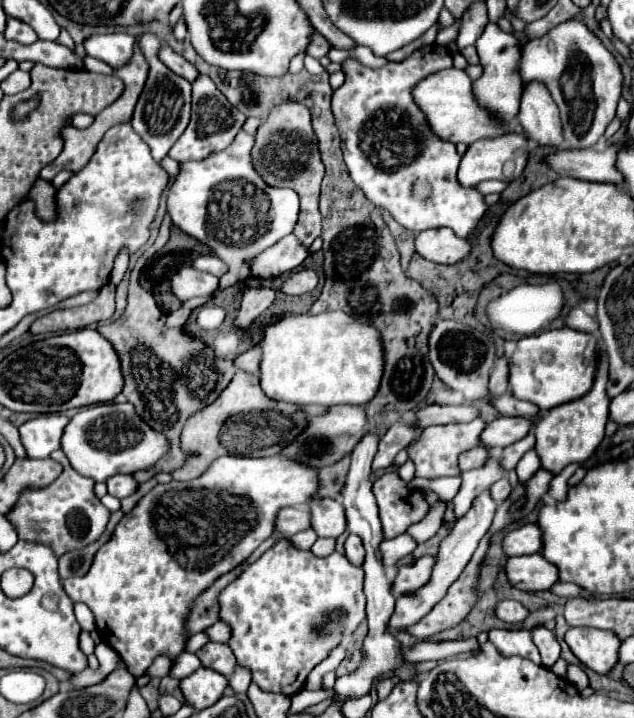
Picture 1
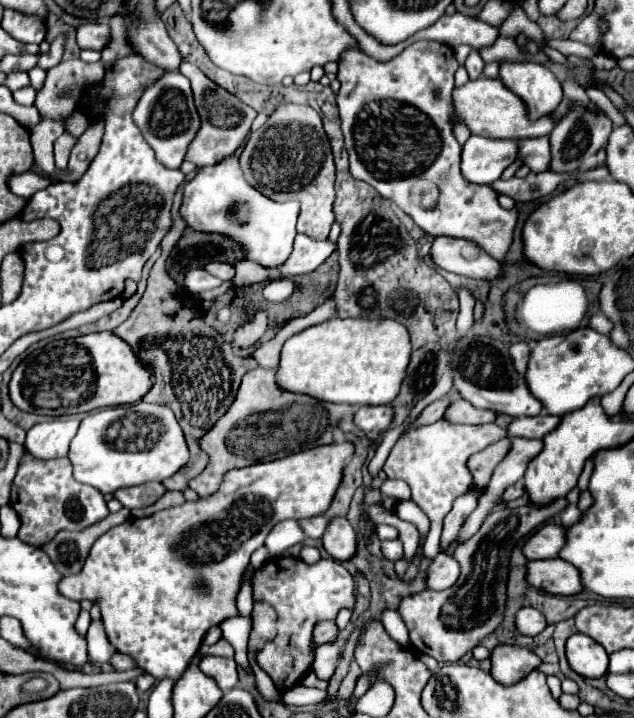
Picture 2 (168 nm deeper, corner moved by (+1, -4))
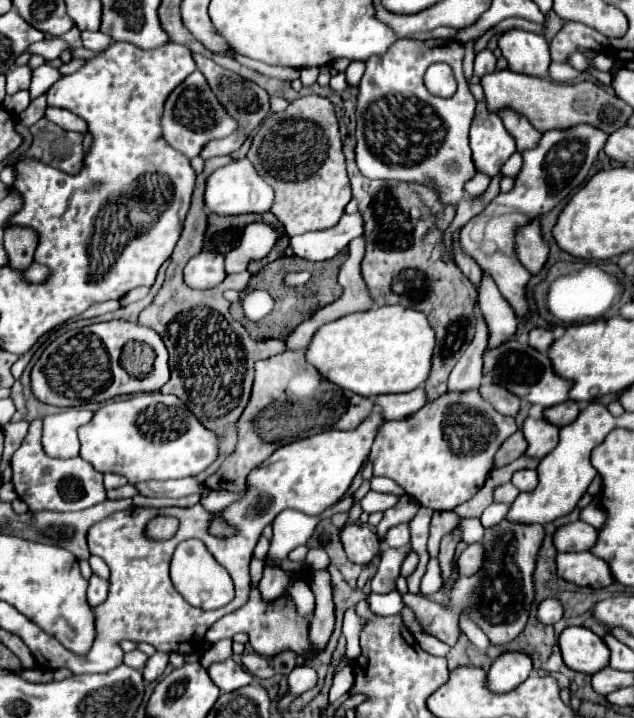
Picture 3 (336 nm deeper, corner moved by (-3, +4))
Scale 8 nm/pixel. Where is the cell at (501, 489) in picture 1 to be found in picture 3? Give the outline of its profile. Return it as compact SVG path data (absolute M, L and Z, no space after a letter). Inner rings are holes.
M518 470L512 476L512 484L522 492L534 490L538 486L538 474L536 474L536 470Z

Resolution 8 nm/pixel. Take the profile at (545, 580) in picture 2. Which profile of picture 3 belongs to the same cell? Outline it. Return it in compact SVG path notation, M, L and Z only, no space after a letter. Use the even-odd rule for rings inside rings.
M592 552L558 554L556 564L558 564L558 576L578 586L606 588L614 582L608 564L602 558L594 556Z

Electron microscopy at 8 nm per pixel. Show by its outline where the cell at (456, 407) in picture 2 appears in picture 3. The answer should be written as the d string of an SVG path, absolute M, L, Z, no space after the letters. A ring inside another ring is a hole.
M484 382L480 386L480 394L484 400L488 400L500 414L516 416L520 410L520 398L510 394L508 390L502 390L502 386L494 386L494 382Z

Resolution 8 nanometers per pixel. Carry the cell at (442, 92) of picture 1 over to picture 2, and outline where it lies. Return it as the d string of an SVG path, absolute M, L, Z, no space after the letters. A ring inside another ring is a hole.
M478 78L478 80L468 80L464 86L454 88L452 92L452 114L450 122L452 126L466 124L470 134L478 134L484 138L512 138L512 140L526 140L526 138L538 138L538 136L548 136L554 128L554 116L544 116L536 122L528 120L526 116L526 106L522 100L512 94L498 78Z

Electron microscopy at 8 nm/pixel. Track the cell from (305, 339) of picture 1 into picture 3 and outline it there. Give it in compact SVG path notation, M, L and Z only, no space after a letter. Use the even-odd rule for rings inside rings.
M378 306L324 324L312 338L306 360L336 386L360 396L398 394L420 388L432 366L434 330L426 314L404 306Z

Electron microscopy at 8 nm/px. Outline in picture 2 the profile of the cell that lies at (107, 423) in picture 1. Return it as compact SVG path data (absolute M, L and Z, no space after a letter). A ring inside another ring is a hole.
M146 402L104 408L86 416L68 450L74 478L98 488L102 494L116 492L122 486L138 486L152 480L162 482L178 472L188 462L188 456L182 428L172 410Z

